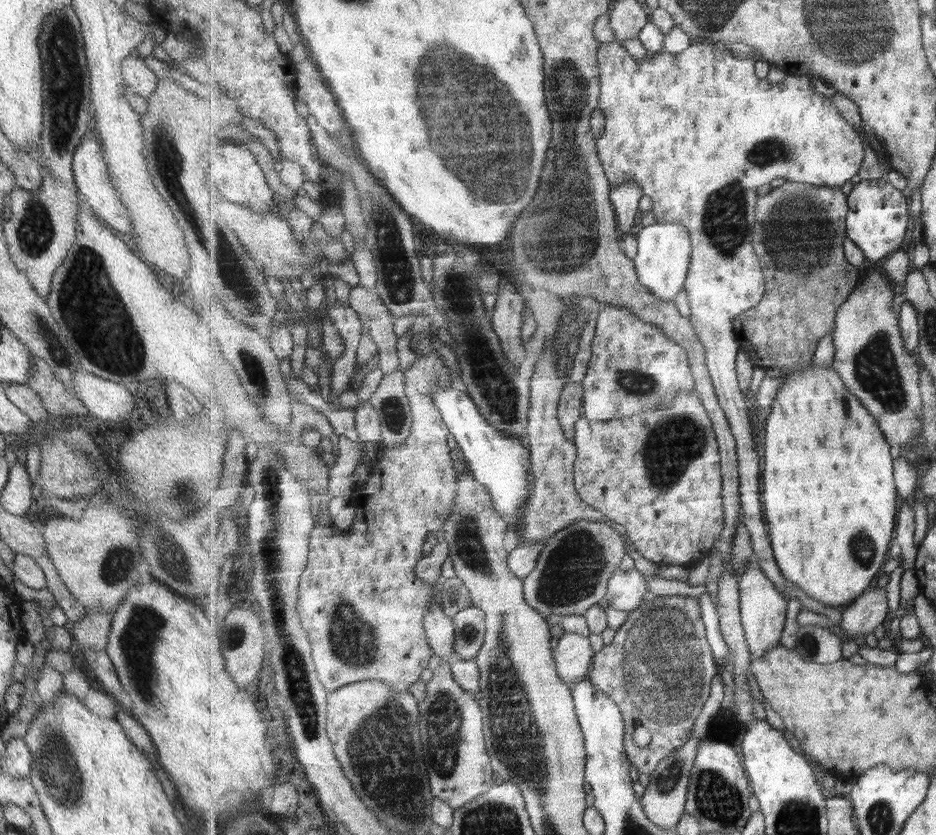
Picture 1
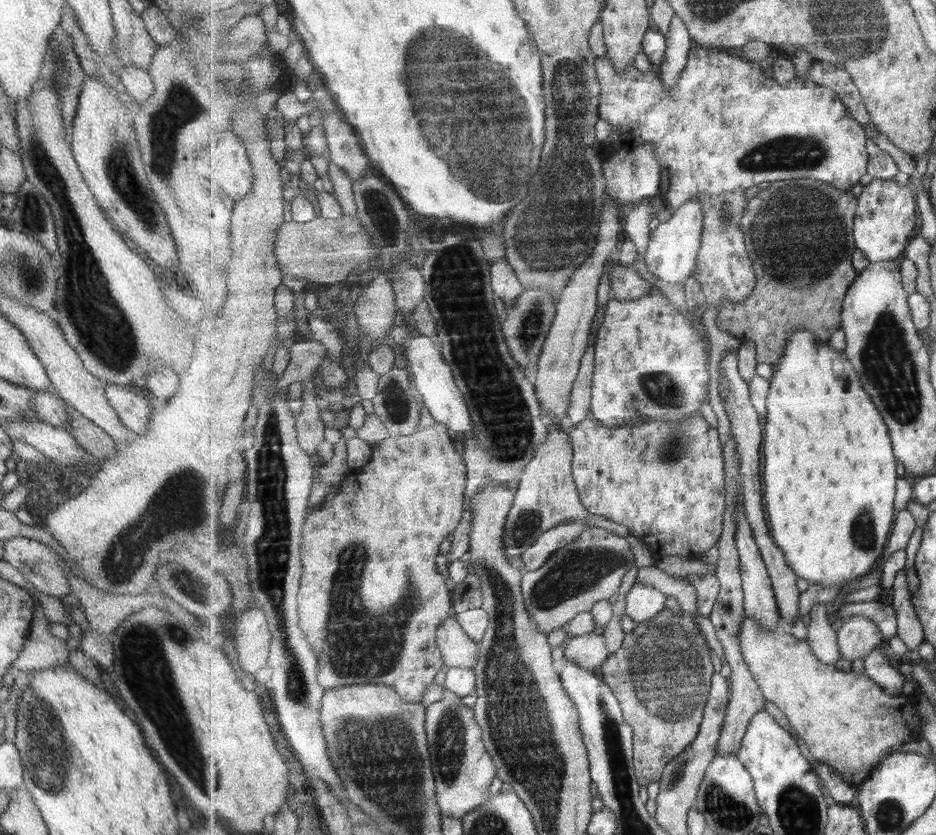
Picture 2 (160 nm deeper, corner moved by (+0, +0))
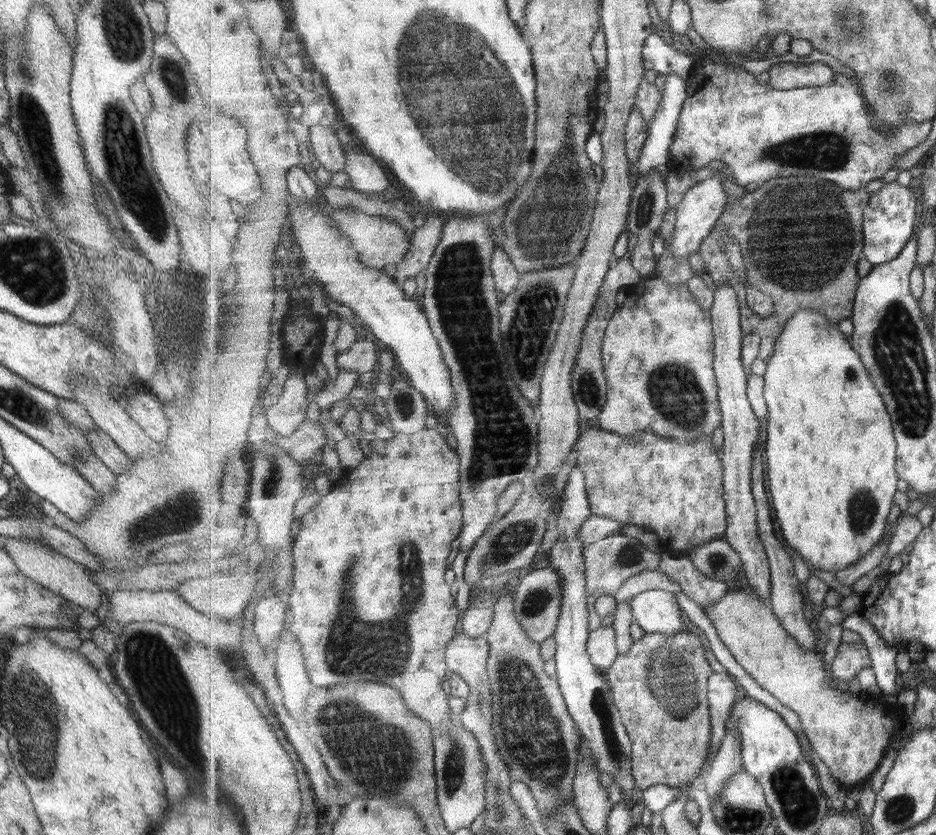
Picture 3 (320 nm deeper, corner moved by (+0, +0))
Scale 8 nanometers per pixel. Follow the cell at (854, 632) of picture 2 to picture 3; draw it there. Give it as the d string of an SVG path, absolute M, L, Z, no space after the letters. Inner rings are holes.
M865 642L859 644L840 644L832 662L831 685L849 683L858 679L859 672L871 667L869 647Z

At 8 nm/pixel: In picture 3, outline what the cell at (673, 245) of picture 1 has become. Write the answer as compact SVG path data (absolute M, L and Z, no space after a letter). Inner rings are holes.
M717 173L711 178L701 182L696 186L691 186L686 192L683 200L676 209L676 223L673 234L667 241L667 250L672 251L672 255L677 259L687 260L689 254L698 252L701 244L711 235L713 228L719 222L727 208L727 192L723 186L721 174Z

